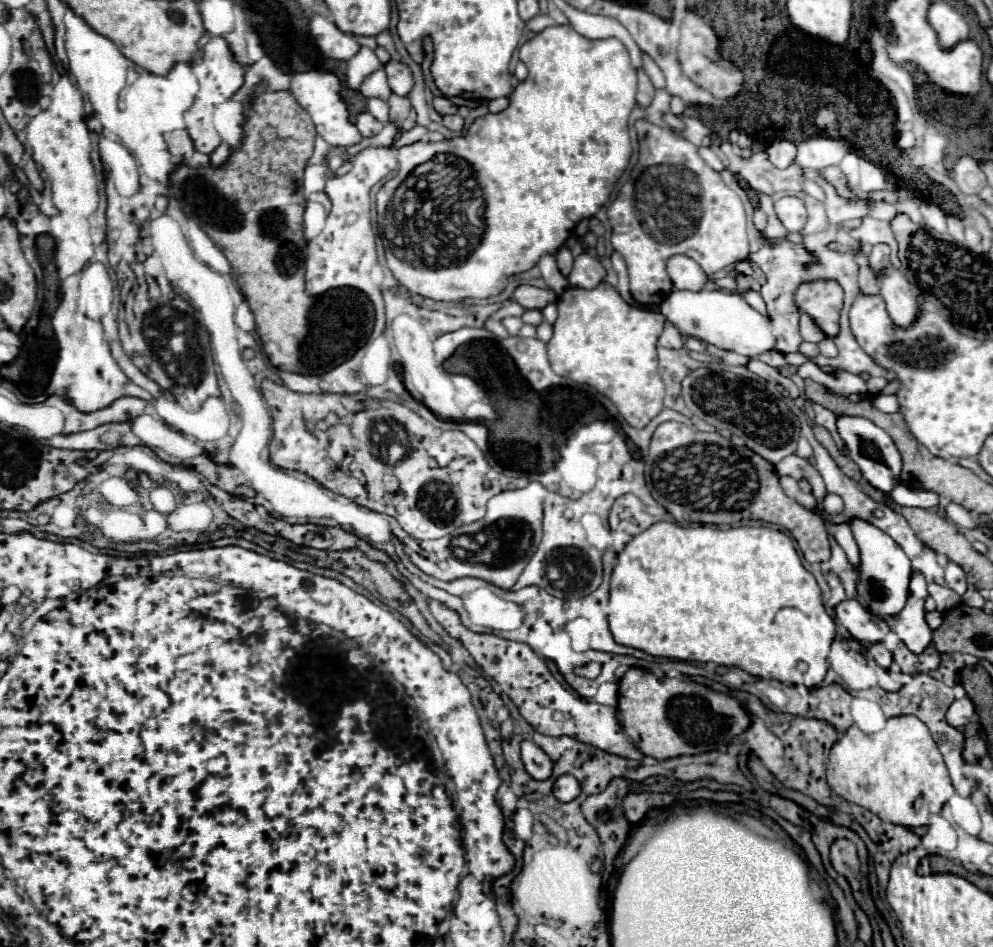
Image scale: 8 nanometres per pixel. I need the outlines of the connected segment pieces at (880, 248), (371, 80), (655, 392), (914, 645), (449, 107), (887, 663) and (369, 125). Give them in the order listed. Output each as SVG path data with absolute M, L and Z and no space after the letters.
M875 244L873 246L873 250L869 254L869 264L877 274L881 274L881 270L889 264L889 254L891 254L891 250L887 244Z
M377 70L373 72L371 76L367 76L361 84L361 90L359 90L365 98L381 98L381 100L389 100L391 96L391 88L387 84L387 76L385 76L385 70Z
M601 282L593 290L583 290L583 288L573 288L569 286L557 300L559 308L559 318L555 322L555 334L551 342L547 344L549 348L549 364L555 374L571 378L579 384L589 384L597 392L605 394L611 398L621 416L631 424L633 428L641 428L649 424L655 414L663 410L663 396L665 396L665 384L659 374L659 362L657 362L657 338L663 330L665 318L659 312L651 312L645 308L635 308L623 302L619 292L607 284Z
M919 582L919 586L917 584L913 586L909 602L903 608L903 612L885 618L891 630L915 654L921 654L931 642L931 628L925 622L925 608L923 608L925 598L927 598L927 586Z
M445 96L433 98L433 108L435 108L441 116L445 116L445 114L457 114L457 106L455 106L449 98L445 98Z
M873 644L869 648L869 656L885 670L889 670L893 666L893 654L883 646L883 644Z
M363 112L357 116L357 128L363 136L373 136L383 128L383 124L375 116L371 116L369 112Z

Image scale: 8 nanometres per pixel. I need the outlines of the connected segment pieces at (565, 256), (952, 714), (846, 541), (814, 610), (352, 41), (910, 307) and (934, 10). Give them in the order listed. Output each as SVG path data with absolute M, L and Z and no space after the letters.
M561 246L559 252L555 254L555 258L557 258L557 266L559 266L561 274L563 276L569 276L569 272L573 268L573 254L569 252L569 248L567 246Z
M961 698L961 700L955 700L947 710L947 722L955 728L963 728L965 724L969 724L973 714L975 714L973 702L969 698Z
M829 524L829 534L835 536L835 540L839 542L839 546L845 550L849 562L855 566L855 570L861 570L861 560L859 560L859 546L853 538L853 532L849 528L849 524Z
M657 522L653 524L651 528L647 528L645 532L641 532L639 536L633 536L631 542L623 548L623 552L619 552L619 560L613 568L613 574L611 574L611 598L609 598L609 626L611 626L611 634L615 638L615 642L619 644L625 644L625 646L631 646L631 648L637 648L637 650L643 650L651 656L663 656L663 658L673 658L673 660L689 660L689 662L715 662L715 664L723 664L723 666L737 666L753 676L761 676L761 678L775 678L779 682L785 682L785 684L803 684L807 688L813 688L813 686L819 686L829 670L829 664L827 664L827 656L829 656L829 646L835 638L835 622L833 618L825 612L825 606L823 606L823 598L821 598L821 588L815 580L815 576L811 572L807 572L801 564L801 558L795 550L791 538L784 532L774 529L769 526L741 526L739 528L732 528L727 525L713 525L713 524L688 524L688 526L680 525L676 522Z
M313 16L311 34L327 58L333 60L351 60L359 52L359 42L355 36L341 32L329 18Z
M889 264L883 270L879 282L881 282L879 294L883 296L893 322L903 328L909 326L919 312L919 302L915 302L915 294L907 278L893 264Z
M933 2L931 4L929 24L937 32L939 42L945 50L967 40L967 36L969 36L969 26L967 26L965 18L947 2Z

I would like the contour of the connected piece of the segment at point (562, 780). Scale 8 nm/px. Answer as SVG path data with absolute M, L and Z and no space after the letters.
M569 774L559 776L559 778L555 780L555 784L553 784L553 796L555 796L557 800L561 800L561 802L571 802L571 800L575 800L575 798L579 796L579 792L581 792L581 788L579 788L577 780L575 780L573 776L569 776Z

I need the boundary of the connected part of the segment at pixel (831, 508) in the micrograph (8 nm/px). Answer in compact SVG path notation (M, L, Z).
M827 494L823 501L823 508L827 513L836 515L843 512L844 502L842 498L836 494Z

